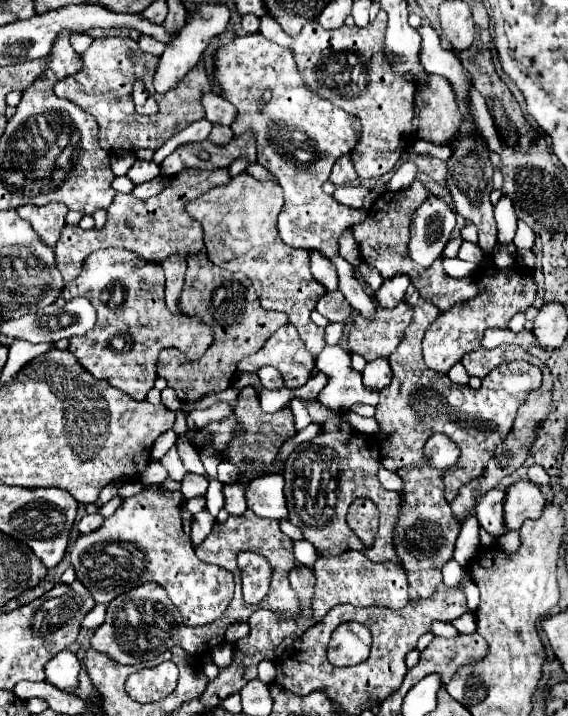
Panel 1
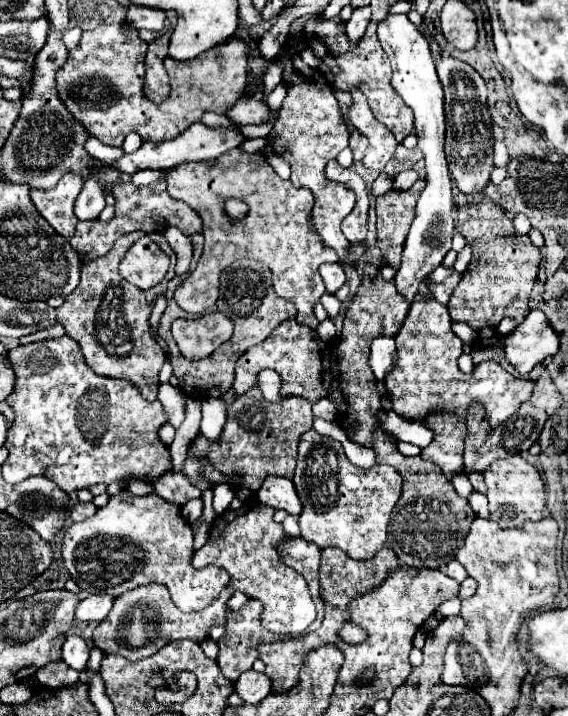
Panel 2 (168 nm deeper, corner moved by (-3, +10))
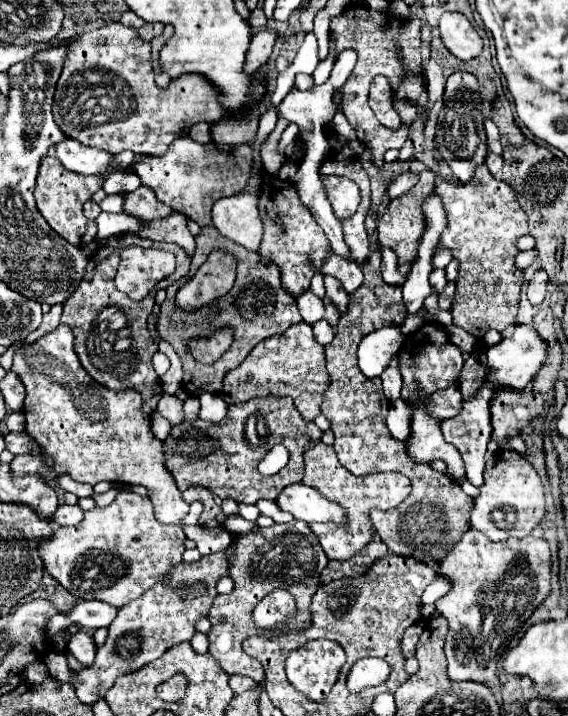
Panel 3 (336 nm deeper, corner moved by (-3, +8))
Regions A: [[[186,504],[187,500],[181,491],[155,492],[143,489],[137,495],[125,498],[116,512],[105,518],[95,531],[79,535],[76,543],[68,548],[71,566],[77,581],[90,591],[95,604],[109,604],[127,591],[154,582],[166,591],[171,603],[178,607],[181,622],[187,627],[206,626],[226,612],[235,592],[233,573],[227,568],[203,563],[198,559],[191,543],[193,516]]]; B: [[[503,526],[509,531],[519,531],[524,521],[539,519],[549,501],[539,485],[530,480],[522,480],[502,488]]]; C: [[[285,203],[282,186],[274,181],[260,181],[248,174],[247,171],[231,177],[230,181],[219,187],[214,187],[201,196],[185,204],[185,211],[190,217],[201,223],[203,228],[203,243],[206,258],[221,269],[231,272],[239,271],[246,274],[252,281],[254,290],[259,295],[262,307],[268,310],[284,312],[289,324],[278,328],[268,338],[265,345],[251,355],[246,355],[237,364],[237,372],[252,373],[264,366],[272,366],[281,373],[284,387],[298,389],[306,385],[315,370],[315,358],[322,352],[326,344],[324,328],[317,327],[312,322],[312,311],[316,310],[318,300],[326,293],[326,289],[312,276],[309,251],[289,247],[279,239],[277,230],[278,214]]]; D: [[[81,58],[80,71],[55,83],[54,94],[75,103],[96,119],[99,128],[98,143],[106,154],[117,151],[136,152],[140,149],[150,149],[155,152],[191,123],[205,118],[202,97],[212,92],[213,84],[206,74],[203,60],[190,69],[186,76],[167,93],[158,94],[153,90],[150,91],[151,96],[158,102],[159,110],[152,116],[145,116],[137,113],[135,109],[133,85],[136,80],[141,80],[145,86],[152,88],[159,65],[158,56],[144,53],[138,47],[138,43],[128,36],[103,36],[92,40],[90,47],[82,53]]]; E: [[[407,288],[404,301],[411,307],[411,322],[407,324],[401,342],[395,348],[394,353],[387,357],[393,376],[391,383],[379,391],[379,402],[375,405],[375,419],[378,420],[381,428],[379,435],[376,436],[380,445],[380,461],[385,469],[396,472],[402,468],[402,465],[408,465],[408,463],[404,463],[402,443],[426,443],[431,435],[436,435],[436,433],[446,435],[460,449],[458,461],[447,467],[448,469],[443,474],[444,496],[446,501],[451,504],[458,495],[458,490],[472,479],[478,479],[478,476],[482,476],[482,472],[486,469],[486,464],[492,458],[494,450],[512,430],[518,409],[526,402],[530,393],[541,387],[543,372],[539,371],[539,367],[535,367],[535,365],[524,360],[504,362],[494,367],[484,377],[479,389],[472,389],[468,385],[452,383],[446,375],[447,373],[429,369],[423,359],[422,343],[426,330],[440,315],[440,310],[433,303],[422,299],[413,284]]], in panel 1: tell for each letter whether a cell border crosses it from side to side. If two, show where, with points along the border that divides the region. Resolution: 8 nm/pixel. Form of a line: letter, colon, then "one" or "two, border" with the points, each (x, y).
A: one
B: one
C: two, border (289, 324), (296, 329), (305, 348), (315, 357)
D: one
E: one

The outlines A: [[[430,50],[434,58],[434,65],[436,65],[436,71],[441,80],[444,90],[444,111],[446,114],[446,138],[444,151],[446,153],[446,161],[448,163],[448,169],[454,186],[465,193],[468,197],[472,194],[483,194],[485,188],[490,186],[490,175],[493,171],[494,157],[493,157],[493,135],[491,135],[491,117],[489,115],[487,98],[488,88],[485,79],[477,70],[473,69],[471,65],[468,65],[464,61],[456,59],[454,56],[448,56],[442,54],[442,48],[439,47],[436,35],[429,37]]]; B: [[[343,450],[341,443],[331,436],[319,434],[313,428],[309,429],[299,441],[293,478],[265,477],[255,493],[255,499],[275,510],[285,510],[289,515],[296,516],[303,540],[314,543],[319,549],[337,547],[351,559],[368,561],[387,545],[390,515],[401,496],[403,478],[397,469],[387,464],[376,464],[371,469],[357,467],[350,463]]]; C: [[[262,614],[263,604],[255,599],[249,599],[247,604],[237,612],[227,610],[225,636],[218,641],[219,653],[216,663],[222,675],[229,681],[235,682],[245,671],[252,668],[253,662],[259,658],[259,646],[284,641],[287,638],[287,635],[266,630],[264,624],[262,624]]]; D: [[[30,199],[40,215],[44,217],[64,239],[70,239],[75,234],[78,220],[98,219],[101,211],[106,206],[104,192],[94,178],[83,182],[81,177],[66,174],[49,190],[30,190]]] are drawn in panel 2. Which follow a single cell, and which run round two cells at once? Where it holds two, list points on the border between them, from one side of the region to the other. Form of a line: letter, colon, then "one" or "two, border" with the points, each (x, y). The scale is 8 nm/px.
A: one
B: two, border (292, 478), (291, 480), (301, 505), (301, 510), (297, 517)
C: one
D: two, border (84, 182), (73, 203), (73, 214), (77, 220)

